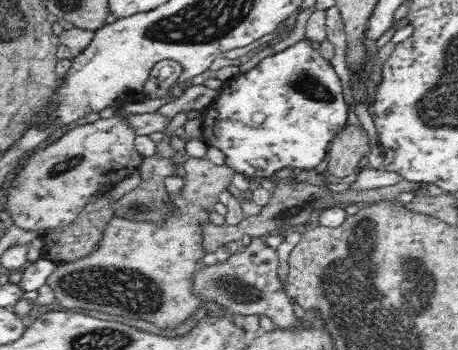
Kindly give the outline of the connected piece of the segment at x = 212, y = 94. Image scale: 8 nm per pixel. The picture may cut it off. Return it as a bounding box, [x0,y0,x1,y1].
[157,85,222,121]

